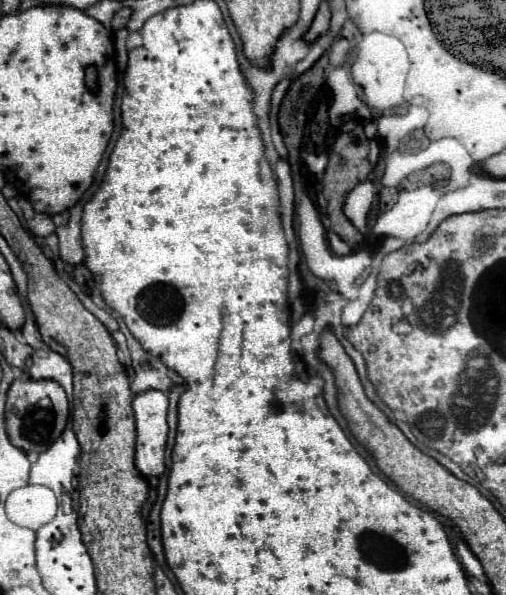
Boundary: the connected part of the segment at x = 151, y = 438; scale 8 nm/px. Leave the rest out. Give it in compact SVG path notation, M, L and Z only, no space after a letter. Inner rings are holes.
M147 391L133 399L137 425L135 467L145 477L159 477L165 471L167 405L169 401L161 391Z

